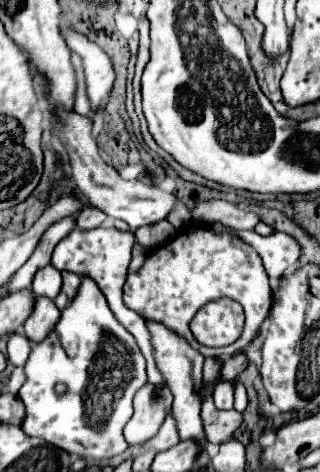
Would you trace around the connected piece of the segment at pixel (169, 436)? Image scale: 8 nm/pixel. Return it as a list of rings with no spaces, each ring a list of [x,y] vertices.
[[[170,412],[162,423],[162,429],[148,441],[144,441],[144,445],[140,445],[142,451],[148,451],[148,449],[156,449],[156,451],[162,451],[162,449],[170,449],[172,445],[176,445],[180,441],[180,435],[176,431],[176,419],[173,418]]]

